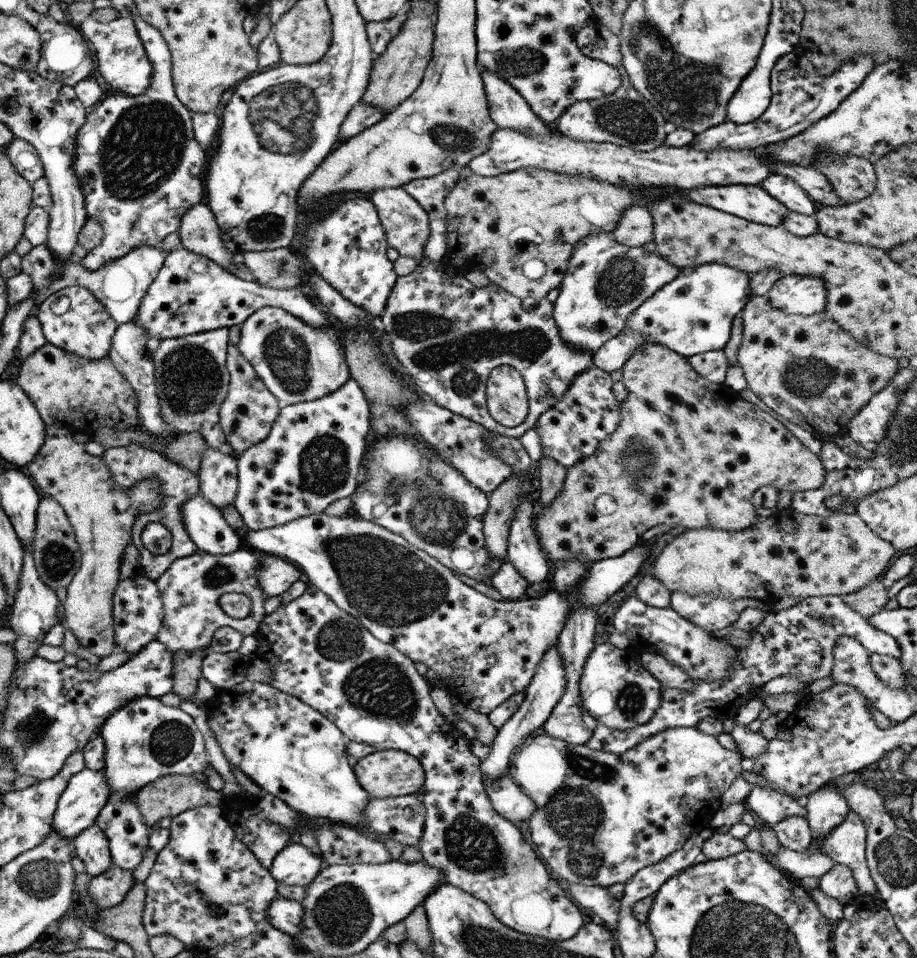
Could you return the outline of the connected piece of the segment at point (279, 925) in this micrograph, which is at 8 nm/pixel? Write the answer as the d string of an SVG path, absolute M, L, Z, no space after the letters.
M278 896L267 908L267 920L282 933L287 933L290 937L299 937L304 928L303 913L303 906L298 901Z

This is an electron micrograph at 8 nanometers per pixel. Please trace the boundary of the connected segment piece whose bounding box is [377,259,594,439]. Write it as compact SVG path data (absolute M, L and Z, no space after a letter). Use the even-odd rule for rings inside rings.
M421 260L409 276L400 276L388 296L383 315L377 323L387 338L396 359L414 380L415 384L441 408L481 425L486 431L507 438L520 439L528 430L534 429L537 419L547 412L569 390L574 378L592 366L593 354L576 351L561 342L558 328L553 320L553 304L547 298L537 302L532 312L522 308L523 301L489 283L485 287L473 286L453 261L437 264ZM501 365L515 367L522 374L529 410L524 423L516 427L504 427L487 410L485 387L488 376Z

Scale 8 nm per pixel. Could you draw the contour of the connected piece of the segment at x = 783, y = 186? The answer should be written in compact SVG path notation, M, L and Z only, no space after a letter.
M772 174L758 186L790 212L807 216L815 214L816 206L810 196L787 177Z

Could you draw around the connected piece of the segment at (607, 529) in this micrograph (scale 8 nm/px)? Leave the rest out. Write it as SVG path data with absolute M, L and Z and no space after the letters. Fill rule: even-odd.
M642 343L633 350L633 354L625 361L622 368L622 383L628 390L628 399L621 403L622 419L618 431L611 435L604 443L600 444L599 450L589 458L584 458L573 468L567 470L567 476L562 493L552 502L550 507L544 508L543 512L534 516L535 534L537 535L541 550L552 560L555 565L558 561L565 561L568 557L582 557L590 564L605 559L612 559L626 554L638 542L644 532L653 526L666 524L671 528L684 526L687 529L700 529L711 527L712 529L725 529L726 531L742 531L753 527L760 518L753 508L753 495L758 488L765 485L774 486L780 491L814 491L824 485L826 470L822 465L821 458L813 454L804 444L801 444L792 432L785 428L770 414L763 412L758 407L746 402L740 393L732 392L725 384L710 383L689 366L688 360L659 343ZM602 495L612 497L616 503L616 511L613 514L600 514L596 510L595 502Z

